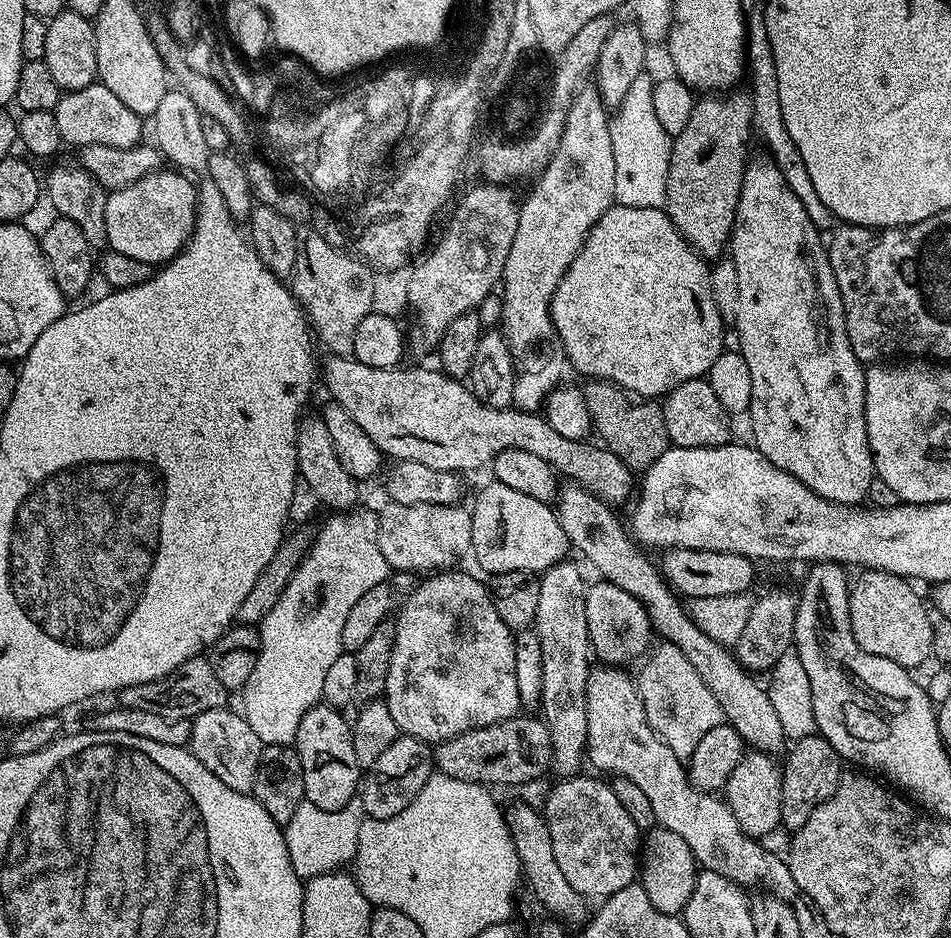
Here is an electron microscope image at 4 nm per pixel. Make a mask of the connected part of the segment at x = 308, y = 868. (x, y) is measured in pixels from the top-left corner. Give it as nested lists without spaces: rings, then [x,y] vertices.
[[[358,796],[351,799],[342,809],[334,811],[322,810],[321,807],[314,806],[308,801],[300,803],[298,810],[290,818],[290,822],[284,826],[284,841],[287,844],[288,857],[291,865],[294,866],[295,873],[302,880],[309,880],[322,873],[337,871],[339,868],[345,867],[346,862],[351,863],[356,857],[358,830],[361,829],[364,819],[366,819],[364,807]]]

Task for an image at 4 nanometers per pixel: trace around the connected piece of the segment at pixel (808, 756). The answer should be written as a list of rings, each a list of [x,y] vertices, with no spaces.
[[[819,734],[797,739],[787,749],[784,758],[785,760],[782,760],[780,823],[785,829],[788,827],[789,833],[793,833],[802,826],[806,826],[806,818],[810,818],[812,811],[822,802],[826,802],[826,798],[830,798],[834,794],[842,775],[842,769],[840,769],[842,761],[834,750],[834,746],[830,746],[830,742],[826,742]]]

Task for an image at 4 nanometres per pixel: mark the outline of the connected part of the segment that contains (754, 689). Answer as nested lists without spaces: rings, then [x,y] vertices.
[[[568,482],[559,489],[558,495],[554,501],[556,517],[562,526],[562,530],[566,530],[566,538],[569,545],[573,549],[576,548],[601,572],[603,579],[609,584],[618,586],[622,590],[626,590],[626,594],[630,594],[634,598],[638,598],[638,602],[646,611],[648,611],[648,621],[652,623],[653,633],[661,641],[678,646],[678,650],[682,650],[682,654],[686,654],[686,658],[690,658],[690,666],[694,666],[694,670],[698,670],[698,674],[702,678],[702,682],[706,682],[706,686],[710,690],[710,694],[714,694],[714,698],[718,702],[718,706],[724,710],[724,719],[732,725],[734,730],[738,730],[738,734],[744,739],[745,745],[749,749],[758,752],[767,752],[769,754],[780,754],[785,751],[786,737],[783,732],[782,723],[778,719],[777,711],[768,697],[768,689],[763,683],[759,684],[755,675],[749,674],[745,669],[740,667],[740,661],[725,645],[720,644],[717,640],[711,640],[699,628],[691,616],[688,609],[682,603],[681,597],[670,587],[667,580],[664,579],[659,567],[655,563],[651,564],[645,553],[637,546],[636,542],[630,537],[629,531],[624,528],[621,522],[612,512],[613,509],[600,500],[592,492],[587,492],[581,484]]]

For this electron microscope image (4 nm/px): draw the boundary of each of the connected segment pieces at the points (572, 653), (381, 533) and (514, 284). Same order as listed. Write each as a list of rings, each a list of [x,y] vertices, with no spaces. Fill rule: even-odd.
[[[565,558],[547,568],[539,577],[538,614],[534,631],[542,646],[542,694],[539,715],[550,730],[552,743],[551,771],[560,778],[577,775],[586,760],[588,727],[586,726],[586,682],[590,671],[588,656],[593,655],[586,626],[586,579],[576,564]]]
[[[391,502],[385,505],[378,512],[380,521],[376,541],[392,572],[435,574],[459,565],[456,563],[471,553],[472,514],[467,507],[460,504],[402,506]]]
[[[585,86],[576,93],[574,102],[566,114],[566,126],[562,130],[562,142],[550,158],[543,172],[535,177],[536,185],[528,197],[523,197],[518,214],[518,230],[514,242],[510,242],[510,255],[502,277],[504,305],[500,324],[505,342],[513,360],[514,392],[512,403],[521,412],[536,412],[545,407],[545,400],[561,383],[564,368],[569,367],[562,338],[552,321],[552,299],[576,255],[582,250],[590,230],[616,204],[614,194],[614,146],[610,142],[610,114],[595,86]]]

